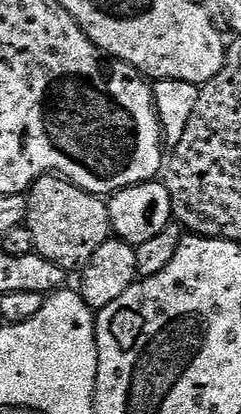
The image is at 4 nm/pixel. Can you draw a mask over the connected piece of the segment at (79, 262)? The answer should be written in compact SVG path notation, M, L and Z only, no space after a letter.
M41 175L30 186L25 201L24 225L32 233L34 251L40 257L52 261L52 265L60 265L68 273L85 267L92 253L96 253L96 249L100 249L104 241L112 238L107 200L103 196L80 189L60 175Z

